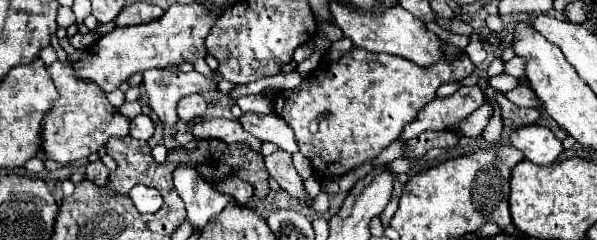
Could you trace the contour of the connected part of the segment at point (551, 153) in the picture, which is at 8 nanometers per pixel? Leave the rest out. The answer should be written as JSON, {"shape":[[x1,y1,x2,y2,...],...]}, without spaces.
{"shape":[[538,124,512,130,510,144,516,146,520,152,524,152,526,160,540,166,550,166,564,150,560,140,550,132,550,128]]}

